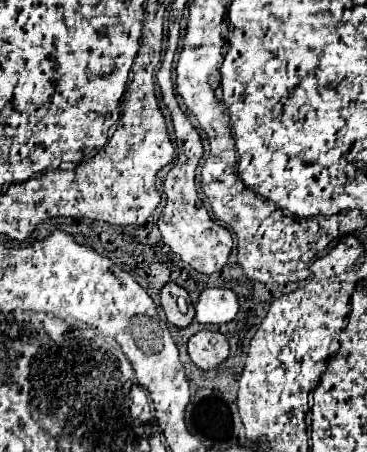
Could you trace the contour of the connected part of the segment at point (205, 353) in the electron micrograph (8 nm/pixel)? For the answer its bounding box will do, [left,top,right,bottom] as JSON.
[187,330,229,370]

